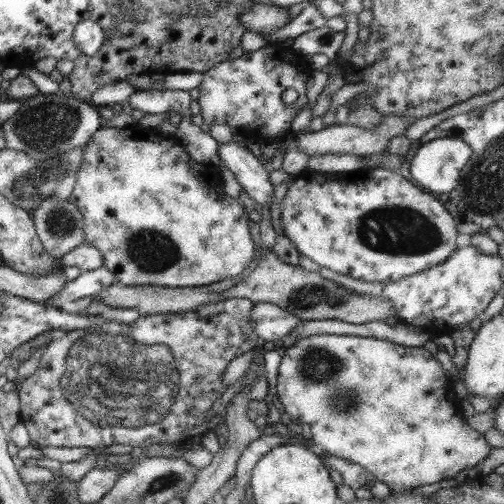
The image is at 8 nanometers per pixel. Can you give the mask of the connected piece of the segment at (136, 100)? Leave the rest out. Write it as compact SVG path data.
M143 90L127 97L128 104L133 108L140 107L143 113L161 114L173 111L181 117L190 116L189 94L178 90Z

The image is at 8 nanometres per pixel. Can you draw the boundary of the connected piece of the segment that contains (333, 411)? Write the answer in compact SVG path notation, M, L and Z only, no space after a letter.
M314 335L302 340L295 341L290 347L285 348L285 353L281 355L281 362L277 376L277 399L289 415L290 419L303 427L309 427L313 433L313 444L318 444L326 453L343 460L349 460L353 464L358 464L381 482L390 492L401 492L401 490L411 490L418 486L438 483L441 480L451 479L463 469L473 469L477 462L487 457L491 447L483 435L462 421L461 400L453 392L453 382L437 360L431 356L423 347L398 346L375 338L363 338L359 336L346 335Z

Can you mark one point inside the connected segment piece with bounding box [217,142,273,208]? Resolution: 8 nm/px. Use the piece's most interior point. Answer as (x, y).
(254, 180)

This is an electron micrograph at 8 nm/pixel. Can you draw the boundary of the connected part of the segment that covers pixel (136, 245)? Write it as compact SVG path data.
M104 124L84 145L75 178L69 200L83 218L83 243L99 250L102 267L121 285L204 287L241 274L254 257L256 243L244 199L225 194L219 174L211 180L205 164L197 163L193 168L191 157L181 145L159 136L159 130L147 129L147 126L118 129Z

